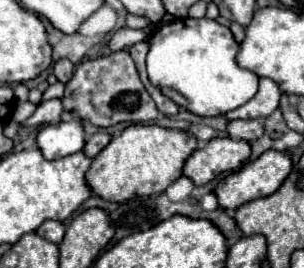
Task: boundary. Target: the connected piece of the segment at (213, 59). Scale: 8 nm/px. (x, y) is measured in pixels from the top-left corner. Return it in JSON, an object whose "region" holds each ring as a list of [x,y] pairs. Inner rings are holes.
{"region":[[[179,18],[151,36],[147,72],[153,86],[197,116],[221,116],[249,102],[259,88],[259,76],[237,64],[239,44],[227,26],[209,18]]]}

